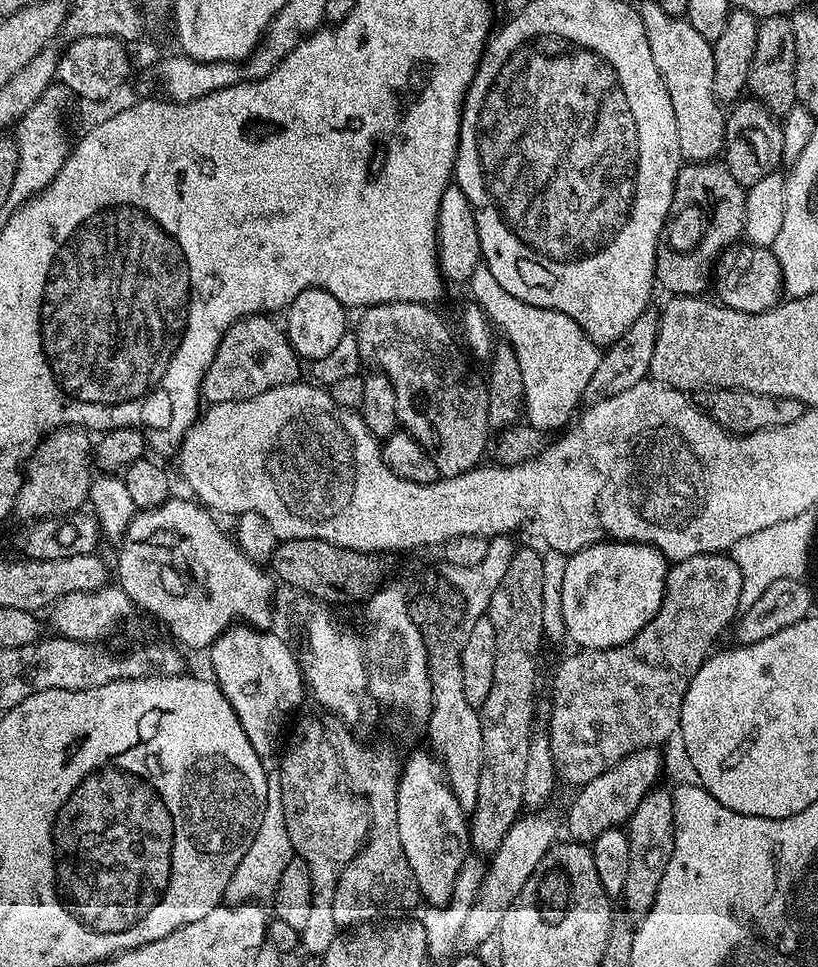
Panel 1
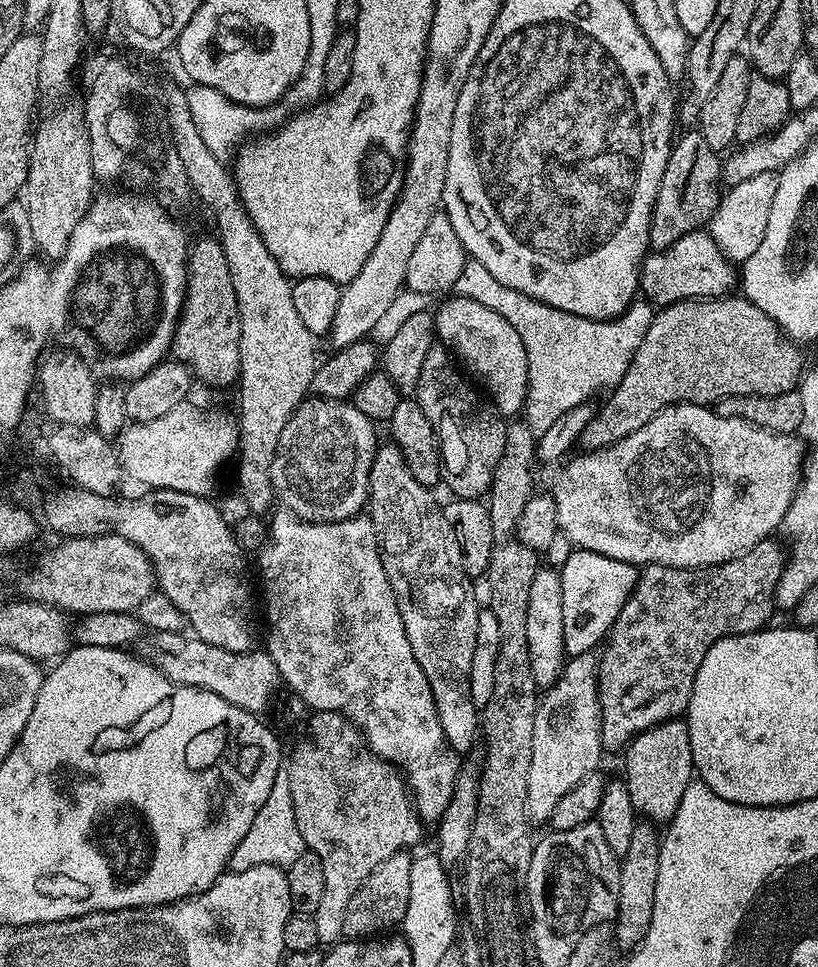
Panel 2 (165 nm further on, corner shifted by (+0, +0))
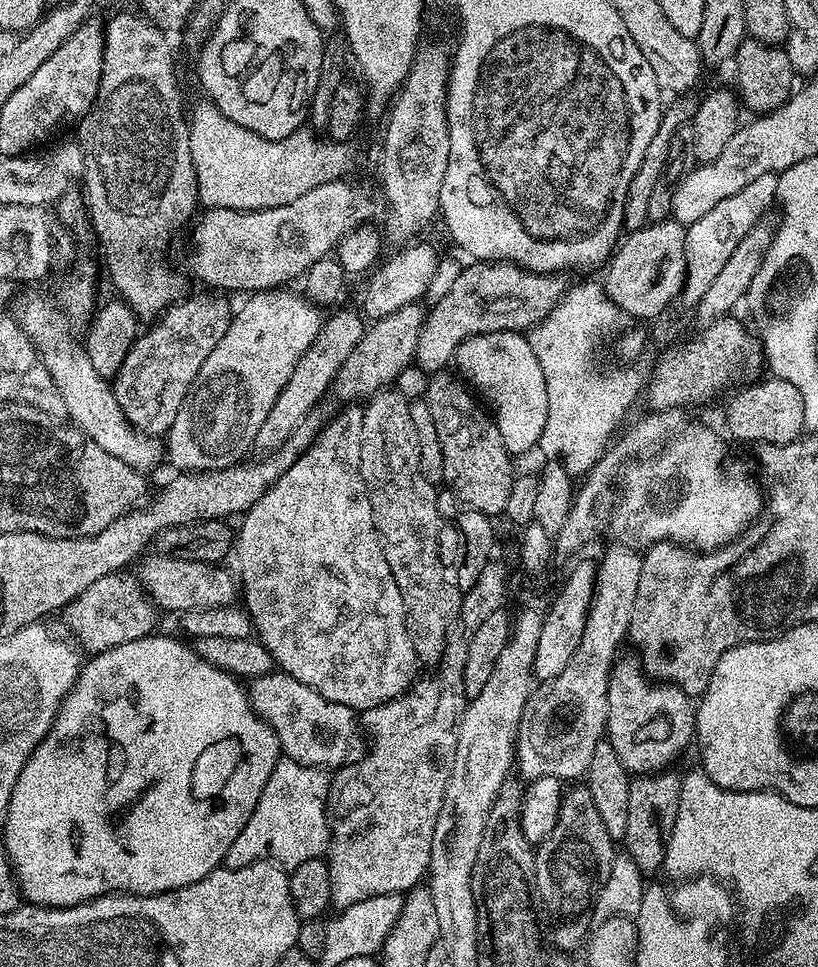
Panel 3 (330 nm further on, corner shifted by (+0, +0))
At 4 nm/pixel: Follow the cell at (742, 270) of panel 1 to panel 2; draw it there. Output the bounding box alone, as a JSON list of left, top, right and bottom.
[639,228,737,306]

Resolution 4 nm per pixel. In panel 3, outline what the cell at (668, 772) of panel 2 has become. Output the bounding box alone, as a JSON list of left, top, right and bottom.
[606,655,696,874]

